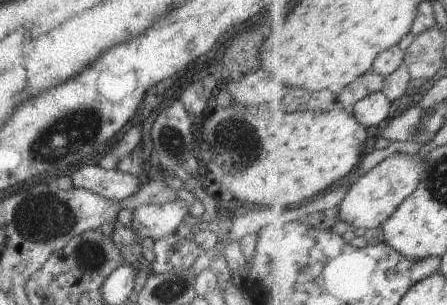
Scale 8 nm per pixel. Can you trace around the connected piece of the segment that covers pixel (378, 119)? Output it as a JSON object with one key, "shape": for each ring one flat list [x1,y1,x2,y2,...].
{"shape":[[383,92,372,93,361,101,358,101,353,108,353,115,366,128,381,125,387,117,394,115,392,101]]}

